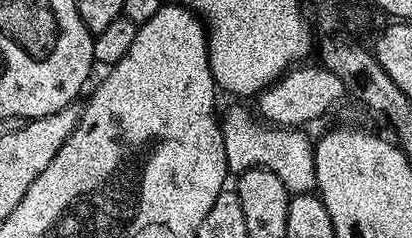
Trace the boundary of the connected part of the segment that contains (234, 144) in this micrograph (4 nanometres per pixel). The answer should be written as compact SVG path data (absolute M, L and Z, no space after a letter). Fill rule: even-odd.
M230 108L221 117L222 137L226 166L231 173L244 172L248 168L267 168L284 182L292 194L310 194L315 191L314 154L316 144L298 128L279 128L259 122L246 108Z

